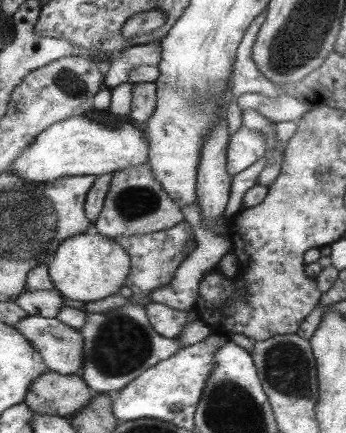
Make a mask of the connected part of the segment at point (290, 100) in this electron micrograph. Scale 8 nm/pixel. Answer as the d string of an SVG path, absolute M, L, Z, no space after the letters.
M247 93L242 97L238 98L238 106L241 110L248 110L248 108L252 108L253 110L258 110L259 114L262 114L265 118L272 120L273 122L281 123L281 122L291 122L291 121L299 121L303 116L305 116L310 110L314 108L307 108L305 104L296 100L295 97L289 96L287 94L283 94L281 96L270 97L257 93Z

